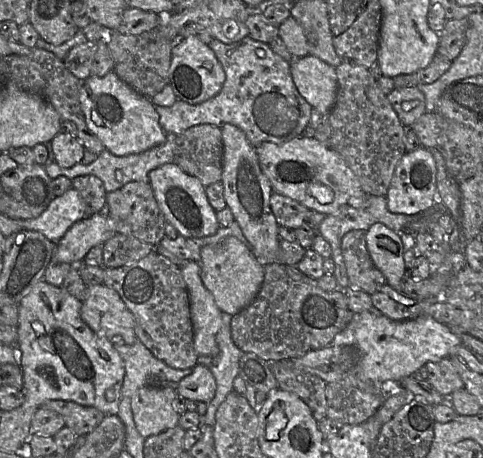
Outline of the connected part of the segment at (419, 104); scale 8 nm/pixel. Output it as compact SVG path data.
M419 87L395 88L387 97L404 127L410 127L426 113L425 96Z

